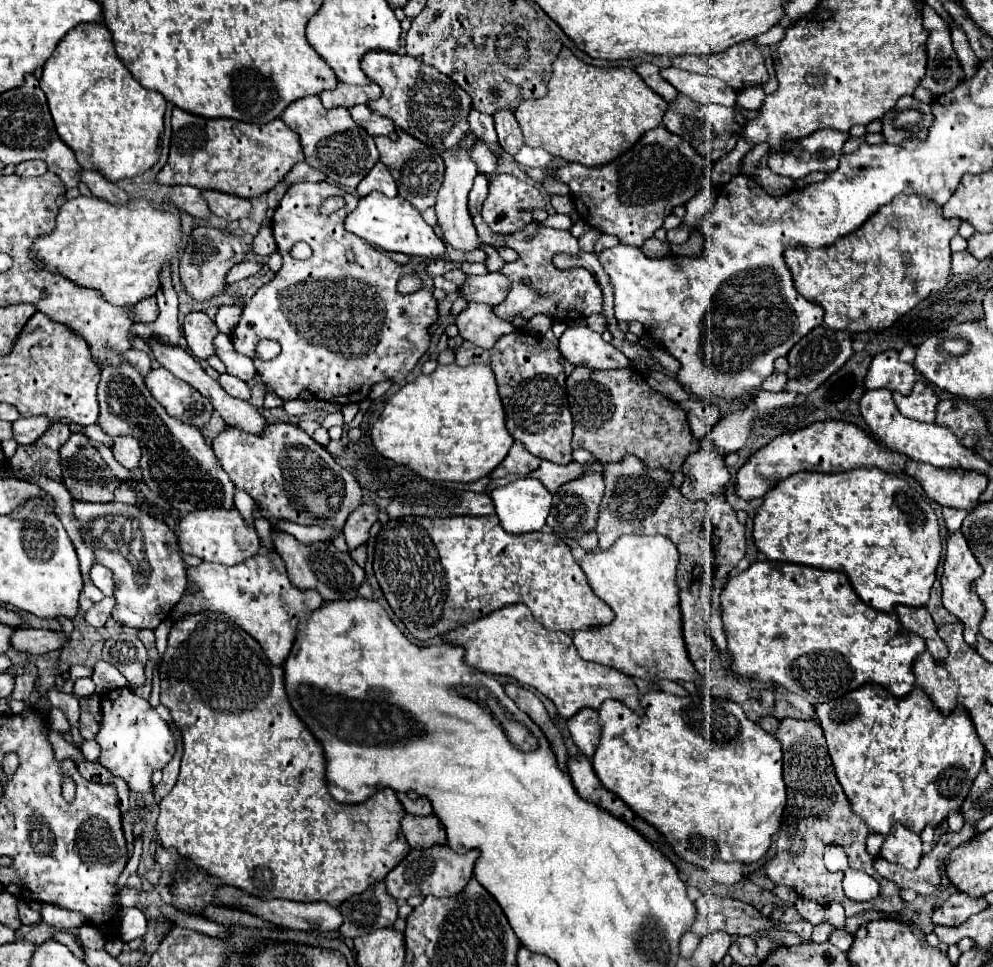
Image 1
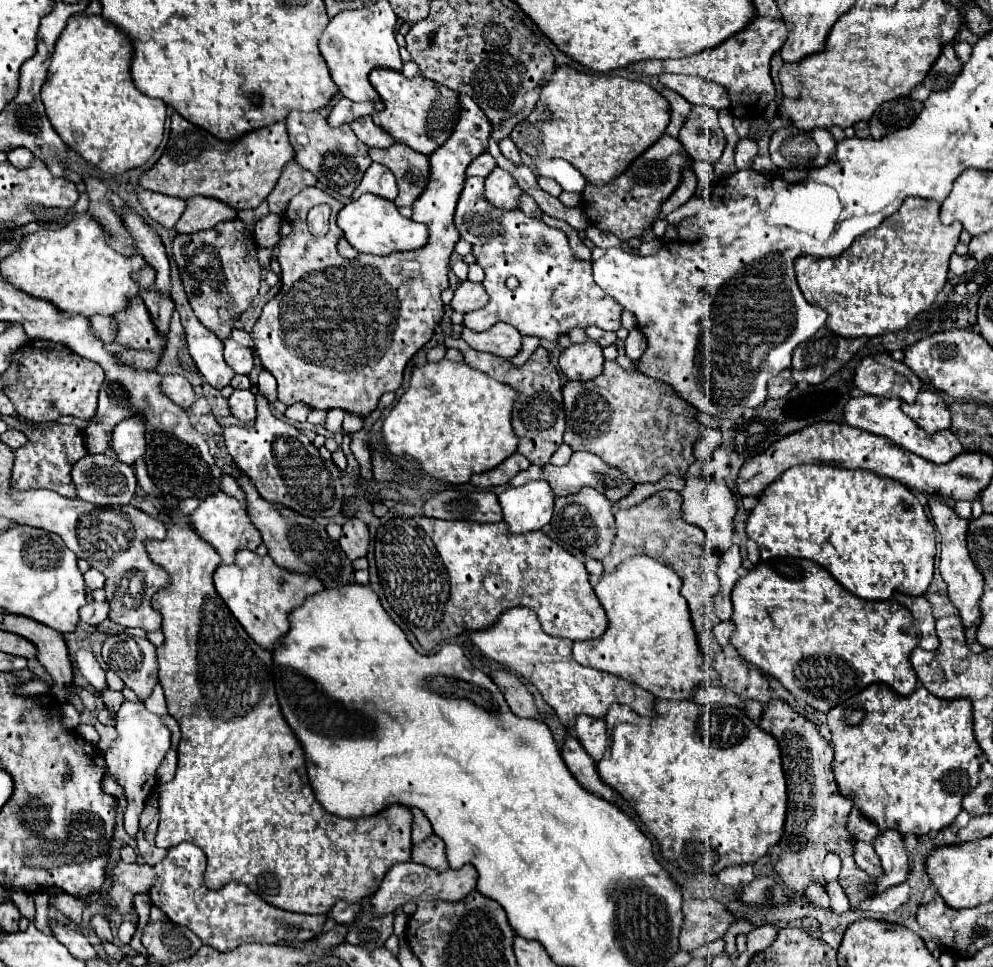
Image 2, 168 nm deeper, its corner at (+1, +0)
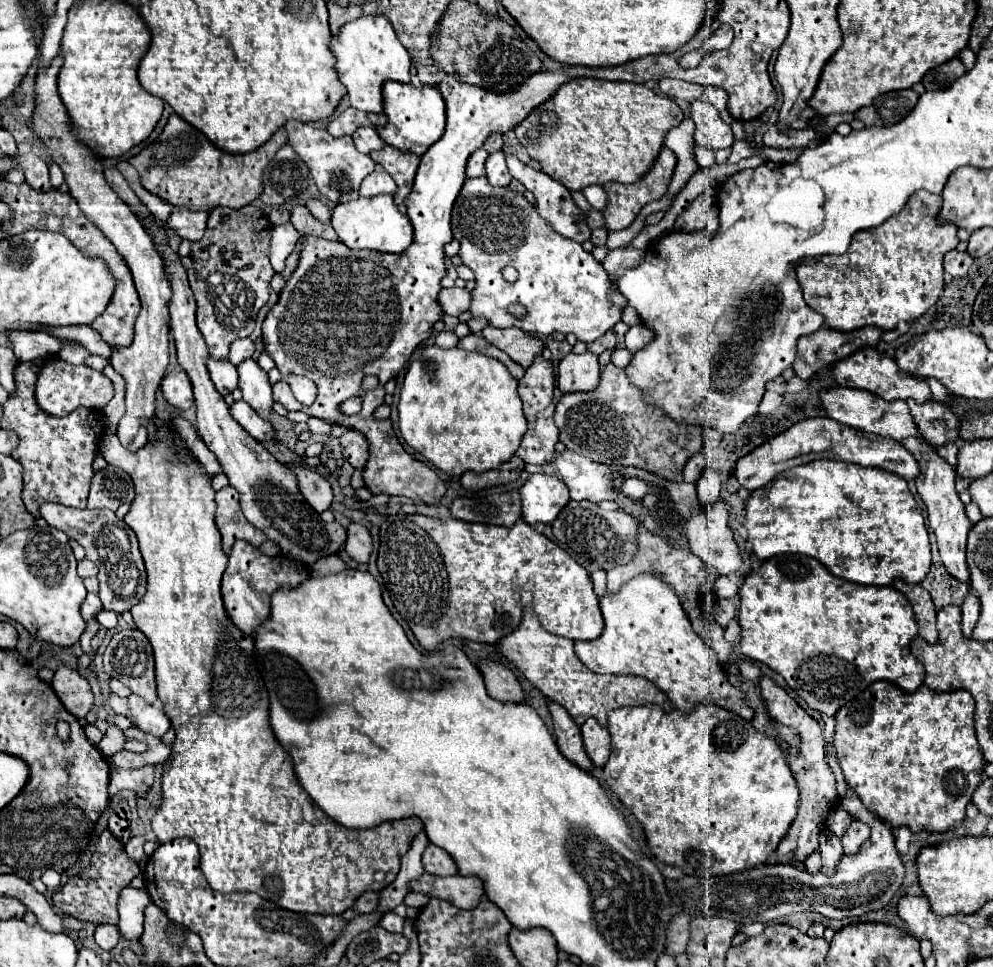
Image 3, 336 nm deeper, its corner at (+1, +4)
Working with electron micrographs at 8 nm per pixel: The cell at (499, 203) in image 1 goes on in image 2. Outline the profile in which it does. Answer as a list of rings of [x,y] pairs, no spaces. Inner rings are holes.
[[[495,168],[485,178],[485,198],[497,210],[501,210],[501,212],[517,210],[521,196],[523,196],[523,190],[515,184],[515,180],[509,172]]]

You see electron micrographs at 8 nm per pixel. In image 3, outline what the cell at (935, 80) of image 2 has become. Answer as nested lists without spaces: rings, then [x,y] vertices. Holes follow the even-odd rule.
[[[953,58],[953,60],[949,60],[949,62],[945,62],[945,64],[929,70],[929,72],[925,74],[925,78],[923,78],[923,86],[925,86],[925,90],[945,90],[945,88],[949,88],[959,76],[963,76],[965,72],[967,72],[967,70],[965,70],[965,66],[961,64],[961,60],[959,60],[959,58]]]

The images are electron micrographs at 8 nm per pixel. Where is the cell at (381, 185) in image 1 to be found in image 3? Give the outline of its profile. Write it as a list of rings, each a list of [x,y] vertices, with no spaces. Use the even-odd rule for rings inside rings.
[[[377,166],[361,184],[359,194],[361,196],[377,196],[377,194],[395,194],[397,186],[393,182],[393,178],[381,168]]]

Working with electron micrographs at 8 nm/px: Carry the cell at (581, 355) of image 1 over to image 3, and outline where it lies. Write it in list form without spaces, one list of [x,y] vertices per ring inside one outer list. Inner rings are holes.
[[[567,354],[557,366],[557,388],[561,394],[591,392],[599,384],[597,354]]]

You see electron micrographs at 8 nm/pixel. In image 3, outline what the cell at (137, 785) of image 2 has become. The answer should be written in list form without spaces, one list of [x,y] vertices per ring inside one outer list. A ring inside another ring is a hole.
[[[135,694],[129,696],[129,708],[133,712],[137,728],[143,730],[143,732],[147,732],[147,734],[161,737],[171,726],[169,718],[165,716],[165,712],[163,712],[161,706],[147,704],[143,698],[139,698]]]

